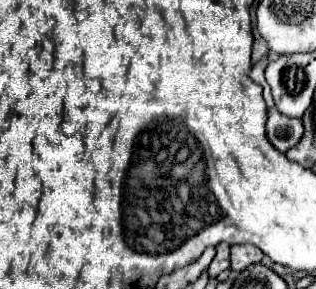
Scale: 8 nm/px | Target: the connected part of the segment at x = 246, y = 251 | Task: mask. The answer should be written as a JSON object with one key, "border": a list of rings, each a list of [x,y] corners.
{"border":[[[253,244],[231,246],[231,268],[235,272],[241,272],[243,268],[247,268],[251,264],[259,264],[261,258],[263,258],[263,252]]]}

